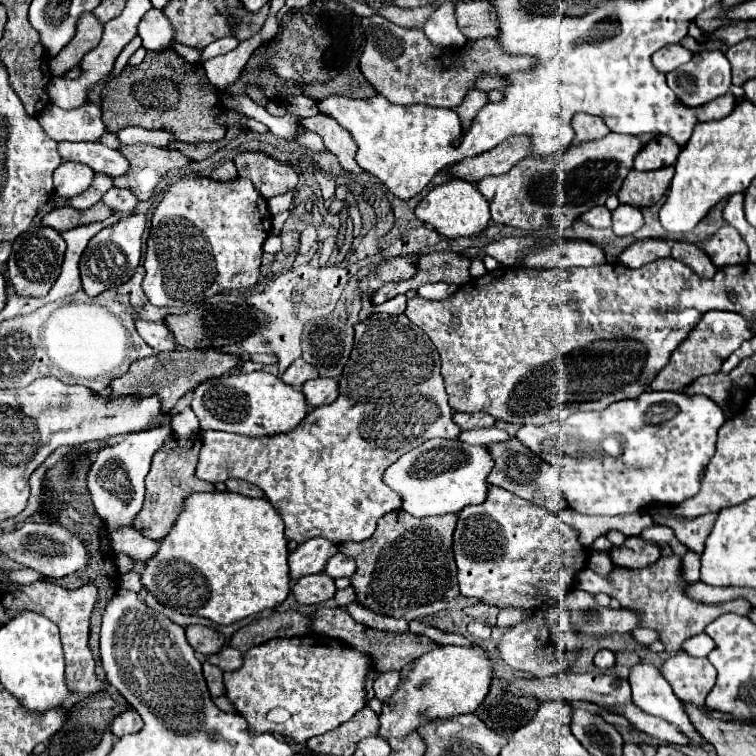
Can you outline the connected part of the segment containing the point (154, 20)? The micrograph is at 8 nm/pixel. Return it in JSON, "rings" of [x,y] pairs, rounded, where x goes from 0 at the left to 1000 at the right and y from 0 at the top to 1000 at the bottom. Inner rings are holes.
{"rings":[[[196,13],[193,21],[183,32],[183,45],[188,50],[188,61],[193,66],[220,66],[230,58],[230,40],[222,29],[222,24],[214,19],[214,13]]]}

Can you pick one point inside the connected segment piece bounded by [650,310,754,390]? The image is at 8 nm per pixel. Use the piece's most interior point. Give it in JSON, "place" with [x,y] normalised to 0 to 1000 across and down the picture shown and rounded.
{"place":[951,440]}

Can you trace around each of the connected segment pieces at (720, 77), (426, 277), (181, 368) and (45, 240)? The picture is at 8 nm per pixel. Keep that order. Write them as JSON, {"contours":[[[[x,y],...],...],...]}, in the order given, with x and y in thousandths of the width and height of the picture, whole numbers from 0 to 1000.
{"contours":[[[[929,66],[881,101],[884,114],[907,140],[939,135],[966,116],[966,82],[955,66]]],[[[603,333],[558,336],[550,344],[553,360],[542,370],[508,376],[503,384],[495,386],[492,399],[505,402],[526,389],[540,389],[545,384],[553,384],[553,378],[566,376],[566,373],[593,373],[593,376],[619,373],[622,370],[619,354],[622,354],[622,341],[603,336]]],[[[241,460],[241,463],[228,463],[228,466],[209,466],[204,471],[185,474],[180,479],[175,479],[169,492],[156,497],[146,508],[146,513],[148,513],[148,524],[161,524],[161,521],[201,524],[201,521],[206,521],[212,526],[217,542],[228,542],[238,524],[257,516],[272,500],[302,495],[315,479],[317,479],[317,471],[288,466],[288,463],[280,463],[280,460],[270,460],[270,463]]],[[[42,296],[34,307],[29,307],[19,317],[19,331],[11,341],[11,365],[19,376],[21,386],[29,392],[61,392],[66,378],[74,373],[79,362],[79,352],[87,336],[87,320],[71,302]]]]}

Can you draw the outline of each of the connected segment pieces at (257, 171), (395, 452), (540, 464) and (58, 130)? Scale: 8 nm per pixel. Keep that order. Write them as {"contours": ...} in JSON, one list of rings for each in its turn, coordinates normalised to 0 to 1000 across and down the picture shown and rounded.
{"contours":[[[[317,201],[310,206],[315,233],[331,235],[349,262],[370,259],[394,243],[392,220],[370,214],[352,201]]],[[[492,415],[484,426],[476,426],[468,431],[468,460],[463,466],[463,474],[452,489],[452,500],[447,503],[447,526],[439,532],[439,534],[431,534],[431,537],[421,537],[415,542],[410,542],[405,548],[405,553],[384,571],[376,571],[376,574],[360,574],[360,577],[344,577],[344,579],[333,579],[333,577],[323,577],[323,574],[310,574],[310,571],[294,571],[294,569],[265,569],[265,579],[267,579],[267,595],[265,595],[265,608],[262,608],[262,616],[259,616],[259,630],[272,635],[272,638],[296,638],[302,632],[317,632],[317,635],[325,635],[325,638],[333,638],[339,640],[352,661],[362,669],[362,675],[370,680],[370,685],[376,688],[378,693],[378,712],[381,714],[389,714],[389,717],[405,717],[410,712],[418,712],[418,709],[426,709],[442,720],[455,720],[460,714],[468,714],[468,717],[479,717],[484,712],[489,712],[497,701],[497,690],[519,677],[519,675],[526,675],[529,672],[529,656],[519,648],[513,648],[513,643],[508,643],[505,638],[505,627],[508,622],[524,611],[532,601],[537,601],[540,595],[556,590],[558,585],[569,582],[569,579],[603,579],[608,574],[608,566],[598,558],[598,542],[593,537],[593,524],[590,524],[590,516],[587,516],[587,505],[585,505],[585,495],[582,495],[582,471],[579,471],[579,463],[577,458],[571,455],[571,450],[553,434],[548,431],[537,415],[529,415],[529,418],[516,418],[516,415]]],[[[675,579],[669,585],[656,585],[648,587],[646,595],[651,598],[651,608],[653,608],[653,619],[646,627],[646,640],[651,643],[661,643],[667,648],[675,648],[677,653],[704,664],[704,667],[714,667],[720,672],[725,672],[730,680],[738,680],[741,675],[746,675],[751,667],[746,664],[746,651],[738,643],[738,624],[730,614],[720,611],[714,603],[709,603],[698,590],[693,590],[685,579]]],[[[114,135],[101,146],[82,146],[74,139],[63,139],[53,148],[50,161],[74,188],[119,188],[130,185],[140,172],[135,161],[135,140],[124,135]]]]}

